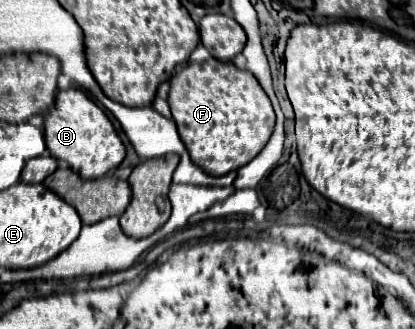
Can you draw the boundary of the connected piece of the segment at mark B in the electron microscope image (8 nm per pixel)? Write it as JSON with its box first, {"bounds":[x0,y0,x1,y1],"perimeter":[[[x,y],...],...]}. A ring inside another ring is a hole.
{"bounds":[44,86,126,178],"perimeter":[[[74,86],[58,90],[54,106],[44,114],[44,142],[52,158],[68,162],[68,166],[82,178],[100,178],[108,170],[114,170],[126,156],[126,148],[108,116]]]}

